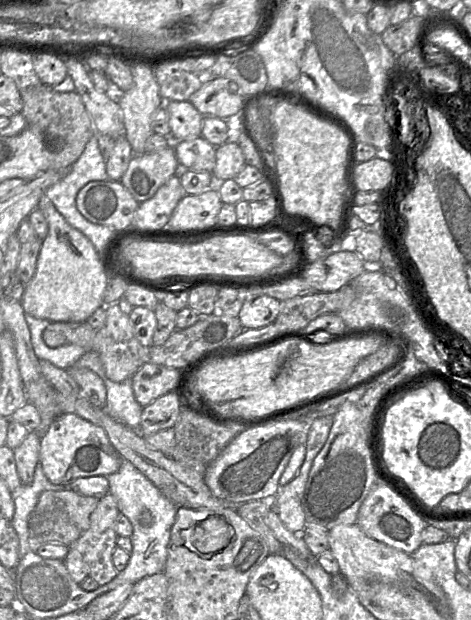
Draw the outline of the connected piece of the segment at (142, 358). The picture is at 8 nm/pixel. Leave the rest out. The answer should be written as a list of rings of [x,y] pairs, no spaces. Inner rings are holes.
[[[117,304],[107,305],[107,317],[105,325],[97,330],[93,341],[93,350],[99,354],[104,367],[105,375],[114,382],[122,382],[126,379],[132,379],[133,375],[141,366],[149,362],[149,347],[143,346],[133,333],[130,316],[123,313]]]

